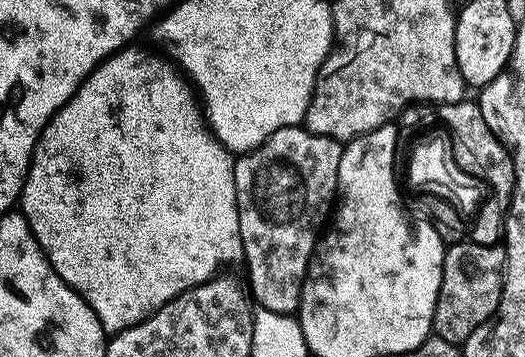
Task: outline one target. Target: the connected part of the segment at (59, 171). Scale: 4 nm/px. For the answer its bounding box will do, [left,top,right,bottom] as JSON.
[21,49,243,336]

